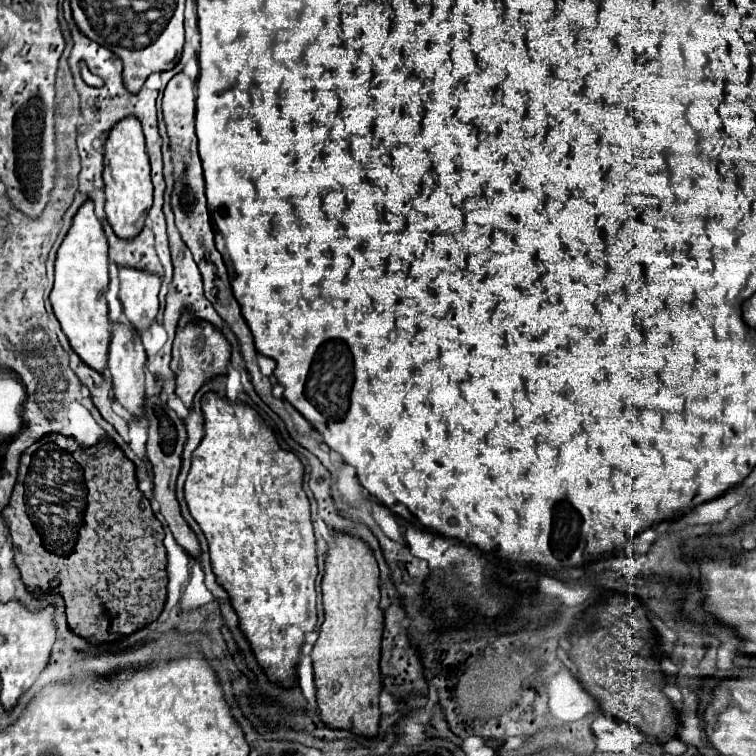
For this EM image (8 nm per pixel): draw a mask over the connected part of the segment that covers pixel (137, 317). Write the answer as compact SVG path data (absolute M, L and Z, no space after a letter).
M118 267L120 273L120 301L128 321L142 331L148 327L158 313L158 291L160 277L156 273L136 269L136 267Z

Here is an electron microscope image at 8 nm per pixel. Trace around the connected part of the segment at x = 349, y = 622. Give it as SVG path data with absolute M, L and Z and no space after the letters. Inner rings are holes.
M332 531L332 545L326 553L324 563L324 577L322 577L322 605L324 605L324 623L320 627L320 637L312 649L312 667L314 667L314 683L316 683L316 699L318 711L322 721L328 727L338 729L352 729L358 735L374 737L378 733L380 721L380 641L384 631L384 613L380 609L380 577L378 577L378 563L374 559L372 549L366 541L346 531Z

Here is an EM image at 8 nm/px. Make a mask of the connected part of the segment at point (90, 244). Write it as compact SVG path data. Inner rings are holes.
M86 199L80 209L76 211L72 225L56 253L56 281L54 281L54 289L50 293L50 301L54 307L56 317L60 319L60 325L66 333L66 337L70 339L72 349L80 355L80 359L84 363L90 363L92 369L96 371L104 371L106 367L106 357L108 357L108 343L110 343L110 319L108 319L108 303L104 299L108 291L108 241L102 229L100 219L94 213L94 203L92 199Z

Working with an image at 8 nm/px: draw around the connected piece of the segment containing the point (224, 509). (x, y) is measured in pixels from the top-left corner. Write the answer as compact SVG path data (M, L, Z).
M208 391L202 397L200 403L202 403L202 415L204 415L204 437L202 437L200 445L194 449L194 453L192 453L192 467L190 467L190 473L188 473L186 483L184 483L186 503L188 503L188 509L190 509L192 517L196 519L196 523L200 525L200 529L204 531L204 535L208 539L212 569L214 569L220 585L228 591L228 595L232 599L232 607L236 609L236 613L240 617L240 629L248 637L258 663L266 669L270 681L280 683L284 687L290 687L292 677L296 675L298 649L304 643L304 635L308 631L314 631L314 627L316 627L316 591L314 591L314 581L316 581L316 575L318 575L318 567L316 567L316 539L314 539L312 521L310 521L310 503L308 503L308 497L306 497L304 487L302 487L304 467L302 467L300 459L294 453L286 451L286 449L282 449L278 445L274 431L268 429L268 425L264 423L264 419L252 407L248 407L246 403L240 403L240 401L232 403L228 397L220 397L214 391Z

